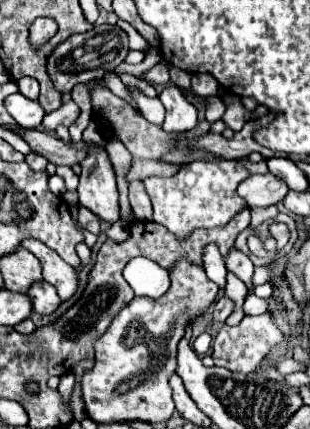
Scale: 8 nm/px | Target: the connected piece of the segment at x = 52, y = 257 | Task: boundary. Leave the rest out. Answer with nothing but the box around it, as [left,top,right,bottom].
[23,239,79,301]

